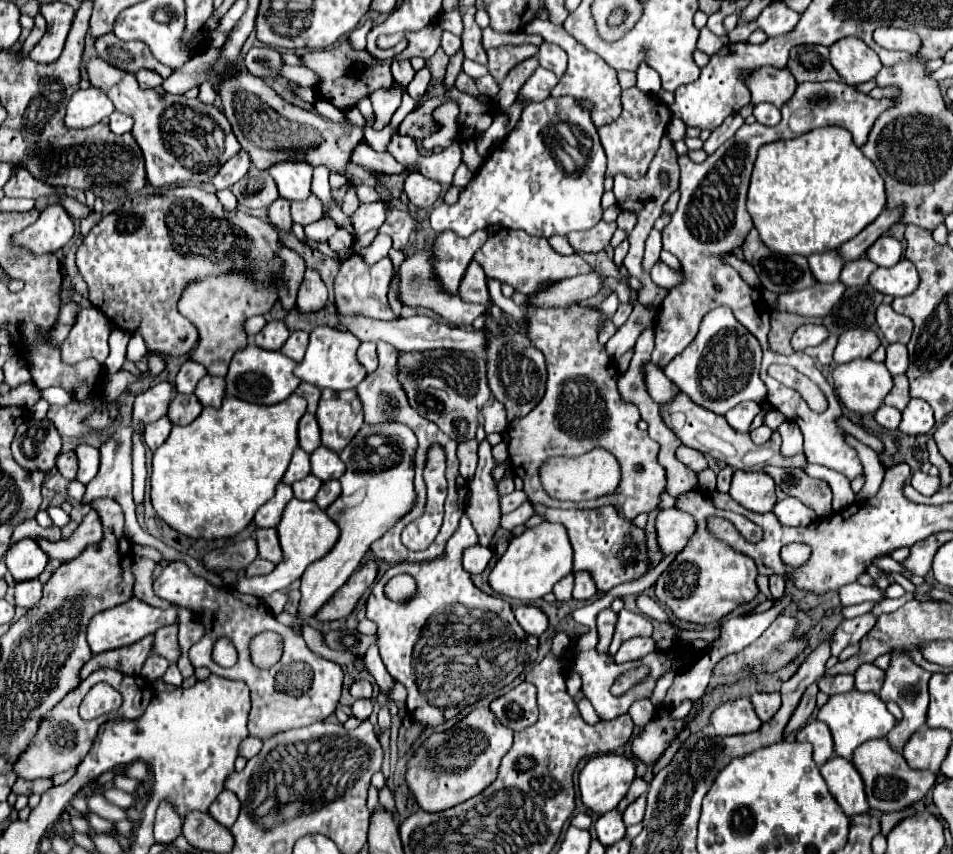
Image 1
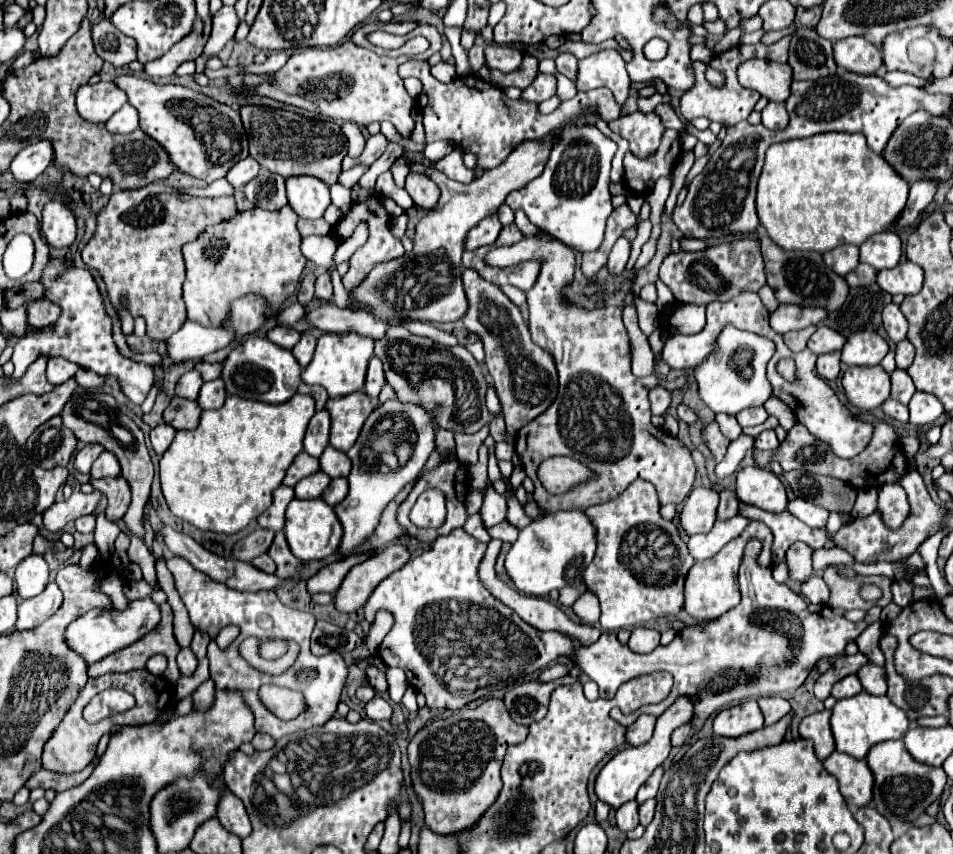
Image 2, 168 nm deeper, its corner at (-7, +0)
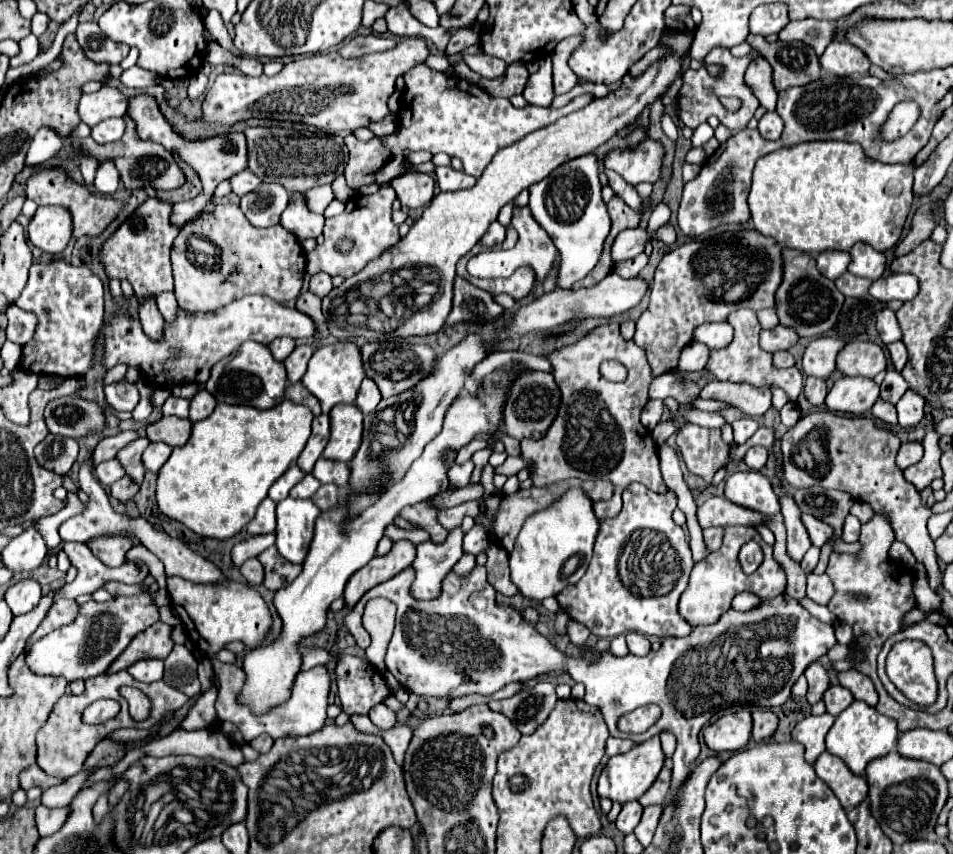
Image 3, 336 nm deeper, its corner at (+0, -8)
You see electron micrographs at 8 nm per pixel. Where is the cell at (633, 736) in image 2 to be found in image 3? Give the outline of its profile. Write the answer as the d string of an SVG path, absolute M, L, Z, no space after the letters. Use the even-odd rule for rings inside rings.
M608 738L608 742L606 742L606 754L608 754L608 756L624 754L624 752L628 752L632 746L634 746L634 742L628 740L628 738Z

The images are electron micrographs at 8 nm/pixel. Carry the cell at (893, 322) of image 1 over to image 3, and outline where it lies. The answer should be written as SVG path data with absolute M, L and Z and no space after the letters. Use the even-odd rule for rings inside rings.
M884 308L884 310L878 312L878 324L876 326L878 326L878 334L880 334L880 338L882 338L884 344L898 342L900 336L902 336L894 312L888 310L888 308Z

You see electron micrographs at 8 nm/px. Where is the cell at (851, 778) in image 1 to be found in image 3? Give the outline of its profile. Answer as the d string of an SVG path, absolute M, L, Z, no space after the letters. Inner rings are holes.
M830 752L818 756L814 770L818 778L830 786L846 812L856 808L868 794L866 778L854 774L838 756L832 756Z

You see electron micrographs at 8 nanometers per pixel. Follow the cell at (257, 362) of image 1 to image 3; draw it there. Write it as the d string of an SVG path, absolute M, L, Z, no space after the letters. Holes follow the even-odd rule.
M246 342L238 348L238 352L230 354L226 360L220 360L206 382L206 390L224 404L246 404L260 410L268 410L278 406L284 400L284 390L288 386L288 374L284 362L278 362L268 346Z

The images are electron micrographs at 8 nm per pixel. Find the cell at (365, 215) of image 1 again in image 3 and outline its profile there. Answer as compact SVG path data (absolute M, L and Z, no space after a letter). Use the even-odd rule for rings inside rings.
M318 272L310 278L310 292L324 298L332 290L332 280L326 278L326 272Z

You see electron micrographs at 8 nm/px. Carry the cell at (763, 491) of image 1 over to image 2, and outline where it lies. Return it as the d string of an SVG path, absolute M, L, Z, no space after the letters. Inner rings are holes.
M759 466L743 468L737 472L737 496L751 506L767 512L781 512L787 508L787 494L783 482Z

